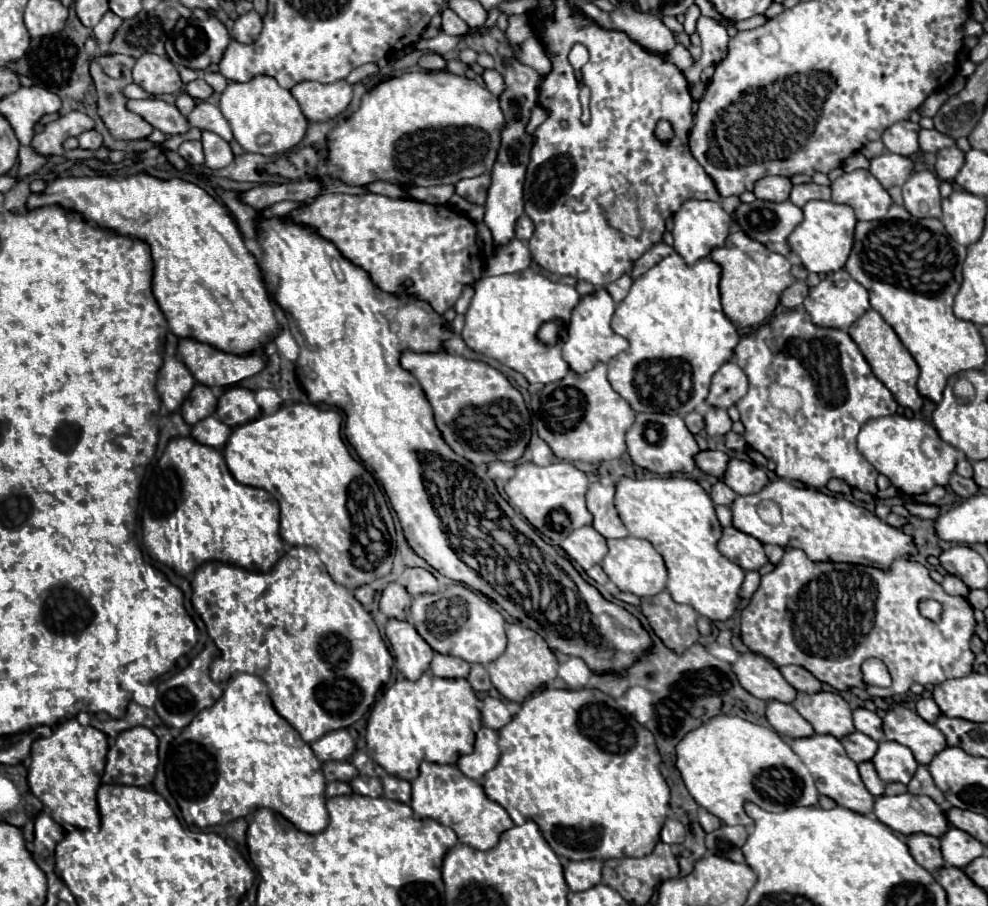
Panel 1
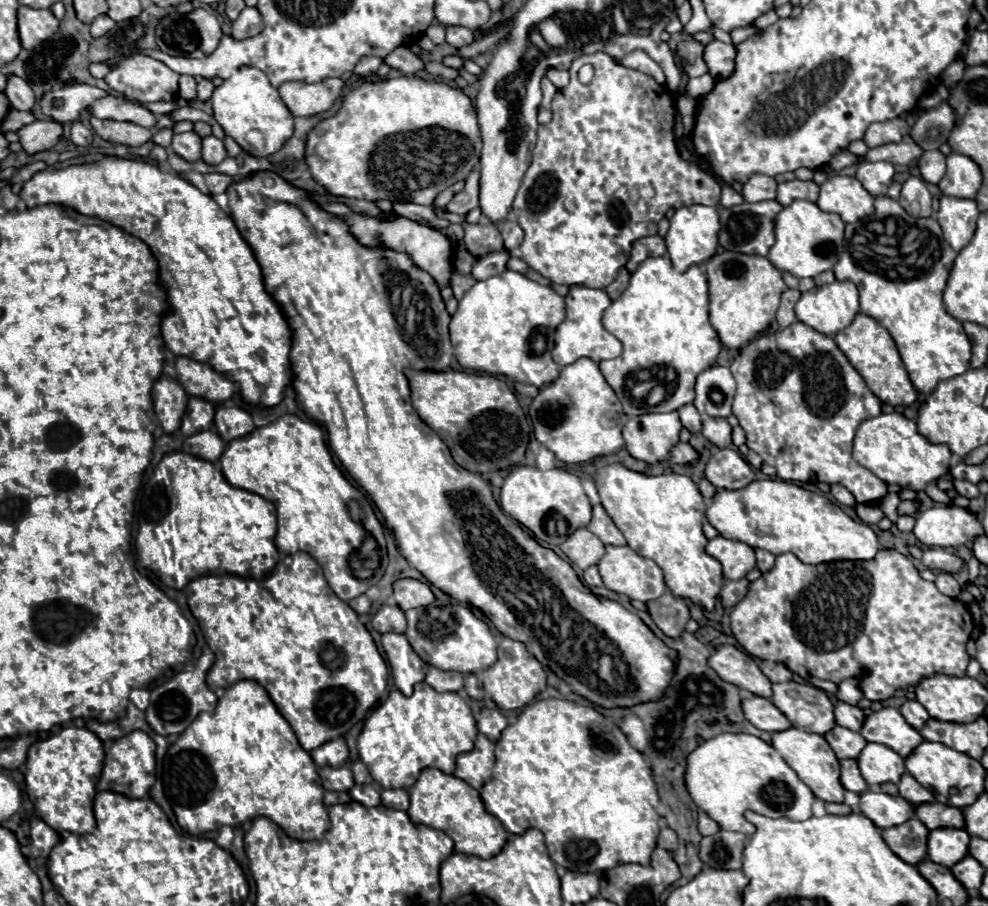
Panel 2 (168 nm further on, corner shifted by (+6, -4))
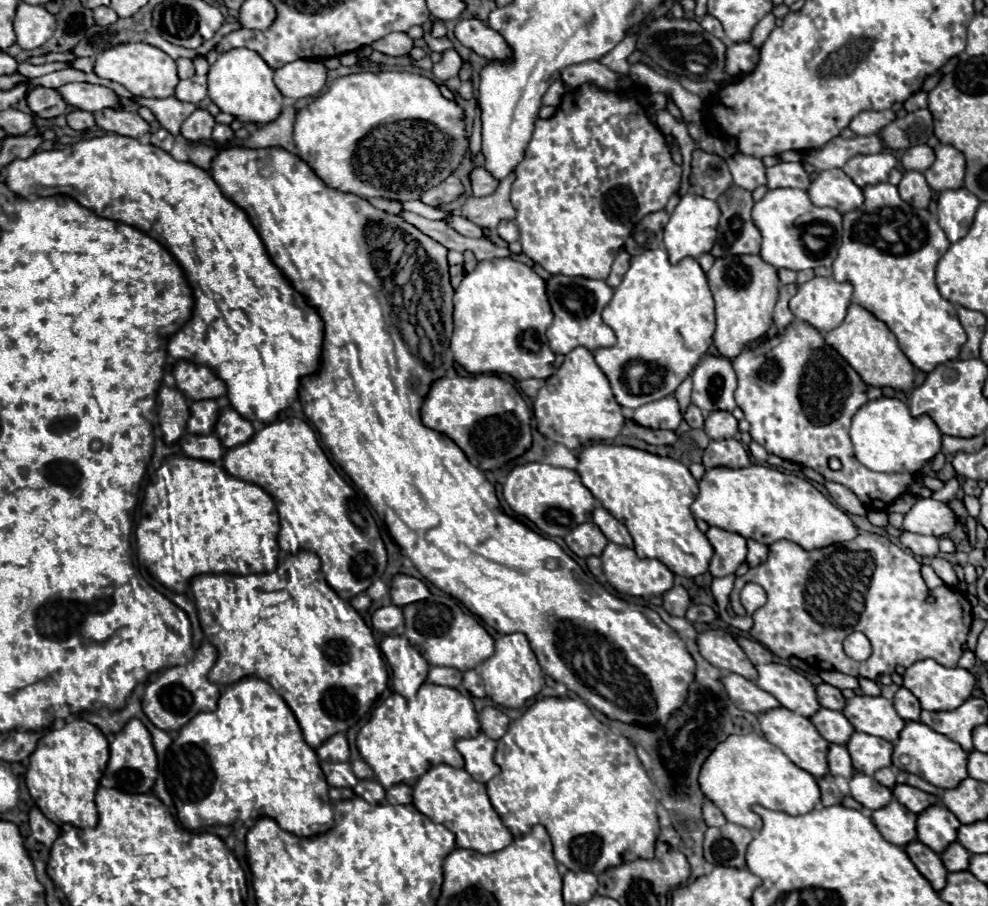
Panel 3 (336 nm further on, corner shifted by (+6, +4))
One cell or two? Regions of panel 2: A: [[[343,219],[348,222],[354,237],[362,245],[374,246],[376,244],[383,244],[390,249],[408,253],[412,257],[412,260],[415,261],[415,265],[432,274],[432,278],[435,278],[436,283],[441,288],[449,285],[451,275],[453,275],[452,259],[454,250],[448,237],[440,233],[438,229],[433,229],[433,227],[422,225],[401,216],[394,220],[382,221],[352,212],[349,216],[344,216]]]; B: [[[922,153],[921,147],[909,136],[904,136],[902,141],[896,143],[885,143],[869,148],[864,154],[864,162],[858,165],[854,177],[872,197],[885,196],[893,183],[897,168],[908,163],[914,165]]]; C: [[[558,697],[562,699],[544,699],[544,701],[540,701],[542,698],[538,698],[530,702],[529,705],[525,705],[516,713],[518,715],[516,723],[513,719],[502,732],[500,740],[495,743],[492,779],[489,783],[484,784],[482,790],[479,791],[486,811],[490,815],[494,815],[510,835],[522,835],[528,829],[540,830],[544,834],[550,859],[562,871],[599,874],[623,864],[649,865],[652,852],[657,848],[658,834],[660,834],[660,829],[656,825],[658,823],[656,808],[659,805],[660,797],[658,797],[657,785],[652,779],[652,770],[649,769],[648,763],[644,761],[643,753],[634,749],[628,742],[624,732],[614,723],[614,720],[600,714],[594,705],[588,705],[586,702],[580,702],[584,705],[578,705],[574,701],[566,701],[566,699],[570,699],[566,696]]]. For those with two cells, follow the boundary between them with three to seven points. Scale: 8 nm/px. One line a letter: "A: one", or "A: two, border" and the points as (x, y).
A: one
B: two, border (864, 162), (887, 160), (896, 168)
C: one

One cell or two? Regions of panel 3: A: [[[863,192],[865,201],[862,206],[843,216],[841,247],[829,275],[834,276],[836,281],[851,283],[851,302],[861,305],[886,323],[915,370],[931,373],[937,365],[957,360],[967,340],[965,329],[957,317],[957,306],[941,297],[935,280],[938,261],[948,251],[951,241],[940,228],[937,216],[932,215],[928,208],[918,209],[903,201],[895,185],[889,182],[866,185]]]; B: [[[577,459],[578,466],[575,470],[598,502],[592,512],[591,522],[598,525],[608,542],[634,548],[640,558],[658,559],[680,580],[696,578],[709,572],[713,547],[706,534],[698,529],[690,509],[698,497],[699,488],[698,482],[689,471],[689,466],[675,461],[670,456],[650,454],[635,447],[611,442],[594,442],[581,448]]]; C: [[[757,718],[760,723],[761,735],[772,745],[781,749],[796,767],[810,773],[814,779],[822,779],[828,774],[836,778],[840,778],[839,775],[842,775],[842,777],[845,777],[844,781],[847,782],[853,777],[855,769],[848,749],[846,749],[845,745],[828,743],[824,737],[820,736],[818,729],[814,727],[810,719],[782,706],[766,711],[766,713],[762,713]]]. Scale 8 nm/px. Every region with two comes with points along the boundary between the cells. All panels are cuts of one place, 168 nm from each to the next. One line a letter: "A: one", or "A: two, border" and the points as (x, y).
A: one
B: two, border (598, 503), (610, 512), (629, 532), (633, 547)
C: two, border (831, 744), (827, 750), (827, 770), (829, 773)

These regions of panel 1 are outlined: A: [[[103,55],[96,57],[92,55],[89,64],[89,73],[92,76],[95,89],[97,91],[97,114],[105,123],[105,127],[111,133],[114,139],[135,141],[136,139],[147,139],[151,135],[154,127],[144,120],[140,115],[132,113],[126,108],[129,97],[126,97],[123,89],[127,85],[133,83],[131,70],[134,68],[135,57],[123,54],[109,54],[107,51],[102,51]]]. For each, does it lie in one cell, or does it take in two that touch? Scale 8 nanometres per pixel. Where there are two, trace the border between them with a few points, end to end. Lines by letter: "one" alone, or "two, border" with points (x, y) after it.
A: one

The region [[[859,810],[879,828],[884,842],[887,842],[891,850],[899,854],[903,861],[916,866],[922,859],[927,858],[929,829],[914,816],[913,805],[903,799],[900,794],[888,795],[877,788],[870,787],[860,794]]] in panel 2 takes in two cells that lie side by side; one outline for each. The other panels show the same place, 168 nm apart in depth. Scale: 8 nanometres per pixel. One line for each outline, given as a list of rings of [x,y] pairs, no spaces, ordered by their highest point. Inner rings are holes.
[[[870,787],[860,794],[860,813],[868,817],[879,830],[900,825],[914,816],[914,807],[901,795],[888,795]]]
[[[915,816],[900,825],[880,830],[880,834],[891,850],[910,865],[916,866],[927,858],[929,829]]]

